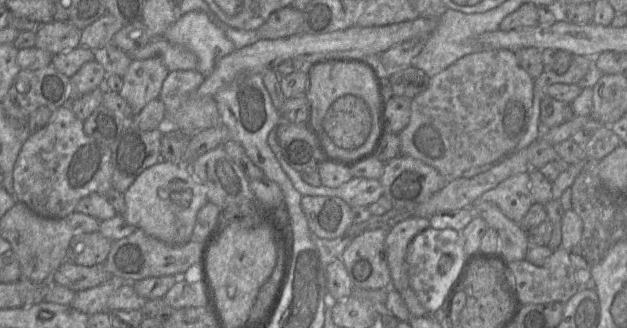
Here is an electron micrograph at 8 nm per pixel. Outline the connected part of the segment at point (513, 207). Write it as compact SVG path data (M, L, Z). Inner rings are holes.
M529 172L507 178L483 193L478 200L494 203L509 219L520 224L534 203L530 194Z

